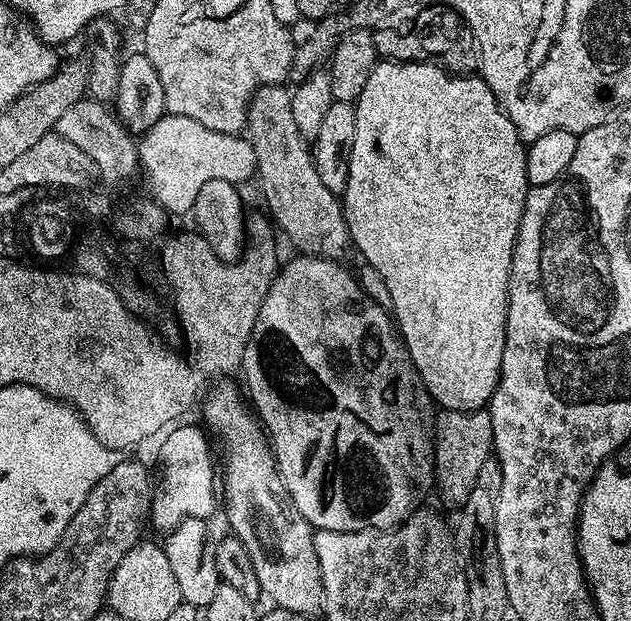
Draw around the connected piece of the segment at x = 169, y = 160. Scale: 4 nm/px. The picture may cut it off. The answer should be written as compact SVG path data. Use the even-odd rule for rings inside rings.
M170 112L142 135L138 143L138 165L147 173L147 182L151 185L154 201L170 215L183 214L192 209L197 200L197 192L209 180L229 180L244 184L257 174L255 148L250 137L225 132L213 132L205 124L197 124L189 116Z

